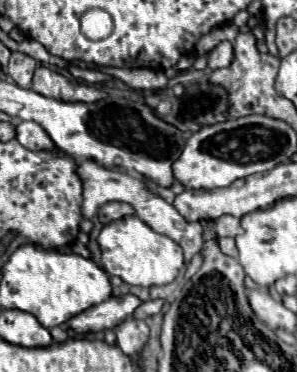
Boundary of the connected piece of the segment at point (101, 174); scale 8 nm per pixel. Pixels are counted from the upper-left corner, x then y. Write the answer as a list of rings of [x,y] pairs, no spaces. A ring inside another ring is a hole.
[[[79,161],[79,177],[83,179],[83,215],[85,217],[93,217],[97,213],[97,209],[109,201],[125,201],[129,205],[135,207],[137,211],[137,217],[141,221],[145,221],[155,233],[161,233],[161,235],[167,235],[171,237],[185,253],[185,263],[189,263],[193,259],[195,253],[199,253],[203,249],[203,225],[201,223],[189,223],[185,221],[179,211],[163,201],[161,197],[153,195],[141,179],[135,179],[119,169],[107,169],[95,161]]]

